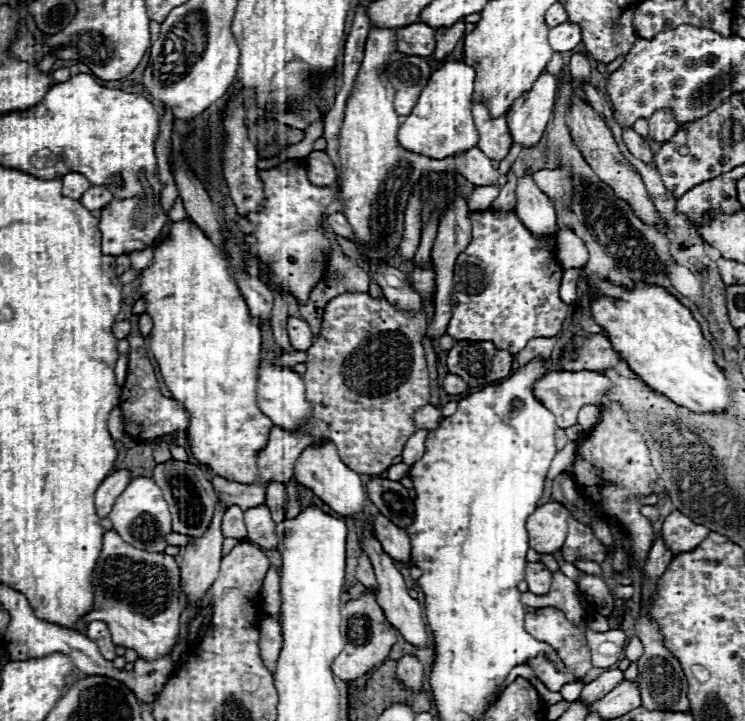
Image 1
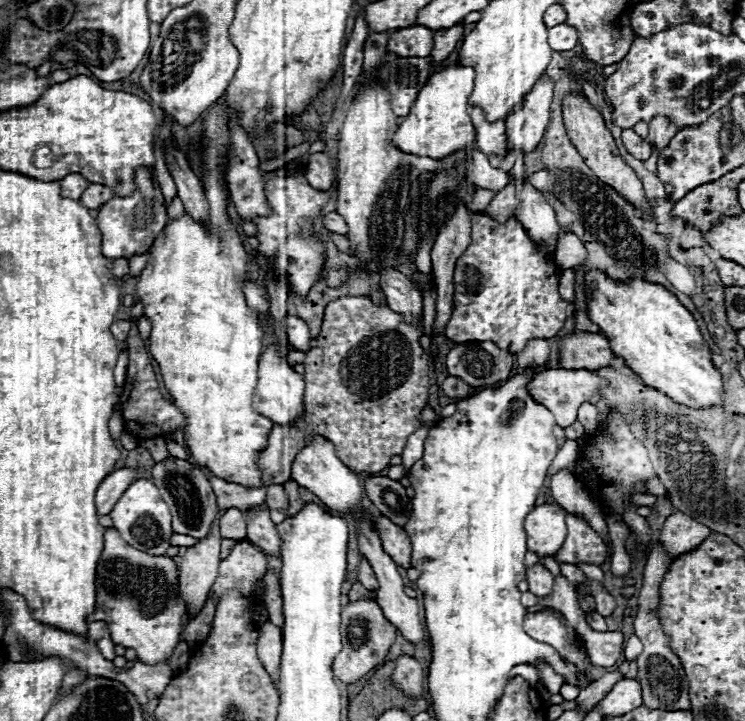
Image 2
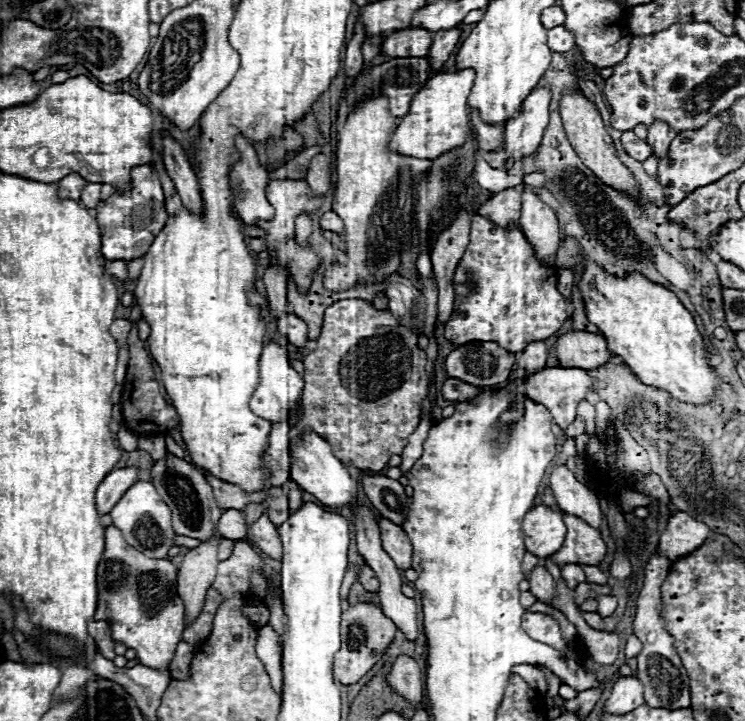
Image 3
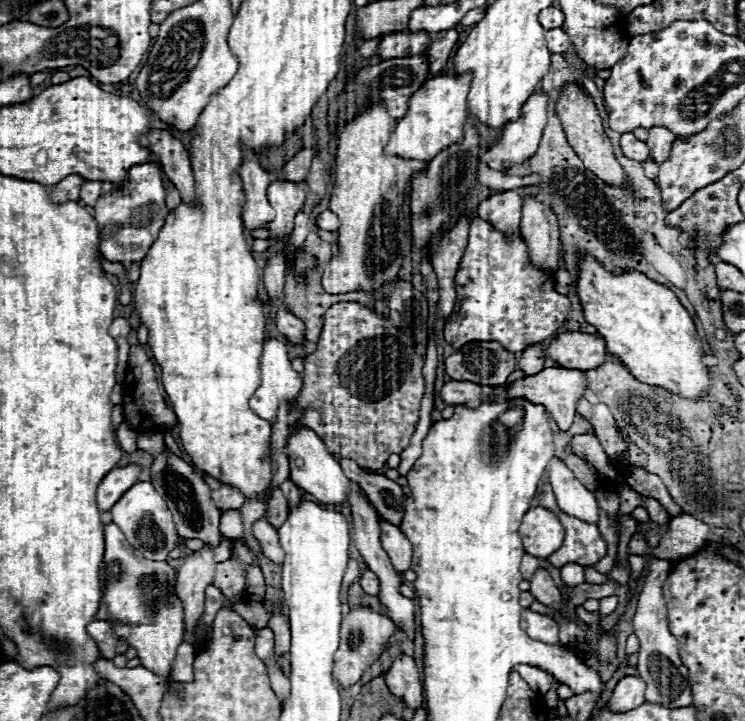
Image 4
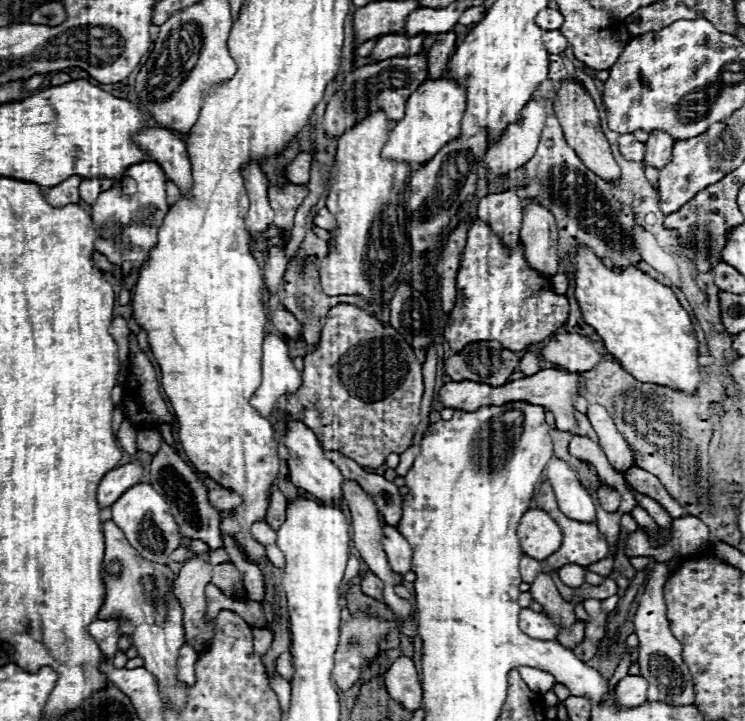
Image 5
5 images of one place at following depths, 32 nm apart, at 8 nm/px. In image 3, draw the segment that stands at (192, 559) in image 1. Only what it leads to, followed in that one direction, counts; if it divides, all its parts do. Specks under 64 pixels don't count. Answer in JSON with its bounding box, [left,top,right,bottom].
[178,538,220,624]

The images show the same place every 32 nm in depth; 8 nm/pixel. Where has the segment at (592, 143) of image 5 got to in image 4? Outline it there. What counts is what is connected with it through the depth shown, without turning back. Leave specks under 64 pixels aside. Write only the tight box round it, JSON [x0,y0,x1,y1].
[556,84,628,188]

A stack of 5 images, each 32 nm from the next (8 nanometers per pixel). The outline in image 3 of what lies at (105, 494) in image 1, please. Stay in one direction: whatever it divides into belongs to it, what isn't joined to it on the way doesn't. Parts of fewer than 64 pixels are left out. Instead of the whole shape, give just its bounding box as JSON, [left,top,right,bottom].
[96,468,138,514]

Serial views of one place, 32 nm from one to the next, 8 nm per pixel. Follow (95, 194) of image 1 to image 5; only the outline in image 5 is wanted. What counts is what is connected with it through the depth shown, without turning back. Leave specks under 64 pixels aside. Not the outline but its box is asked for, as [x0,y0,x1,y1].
[80,178,114,206]

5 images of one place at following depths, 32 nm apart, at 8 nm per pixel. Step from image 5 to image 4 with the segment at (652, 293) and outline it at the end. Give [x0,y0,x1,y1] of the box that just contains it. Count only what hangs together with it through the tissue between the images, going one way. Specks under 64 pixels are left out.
[576,254,712,400]

